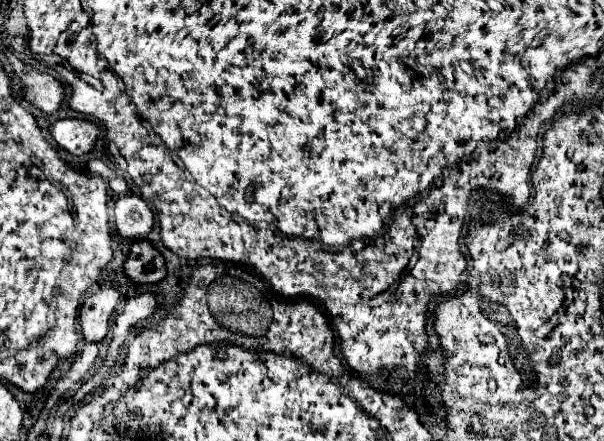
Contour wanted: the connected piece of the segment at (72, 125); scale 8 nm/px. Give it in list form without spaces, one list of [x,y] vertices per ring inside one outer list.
[[[60,119],[48,127],[54,141],[74,157],[92,151],[100,129],[86,119]]]

